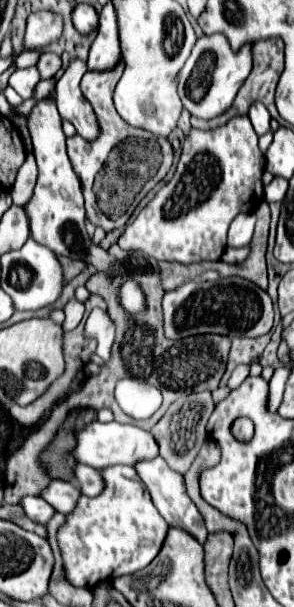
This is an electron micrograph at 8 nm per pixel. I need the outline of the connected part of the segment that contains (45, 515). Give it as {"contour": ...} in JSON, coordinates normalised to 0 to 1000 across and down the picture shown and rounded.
{"contour":[[[88,817],[88,820],[75,820],[68,830],[82,834],[88,850],[136,863],[170,860],[170,853],[190,847],[190,840],[156,824],[136,824],[136,817]]]}

